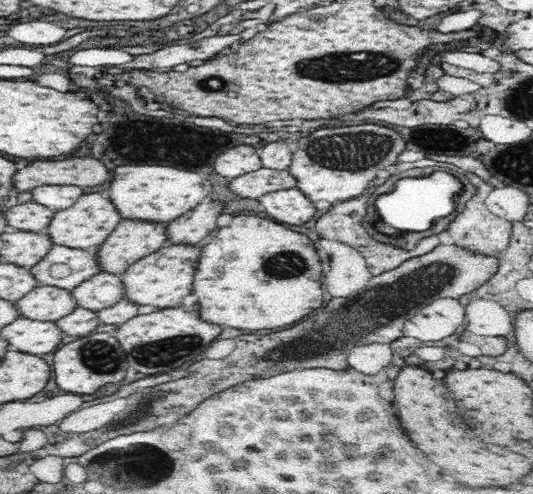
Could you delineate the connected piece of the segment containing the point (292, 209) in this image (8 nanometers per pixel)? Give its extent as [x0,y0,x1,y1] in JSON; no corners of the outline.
[258,187,316,225]

